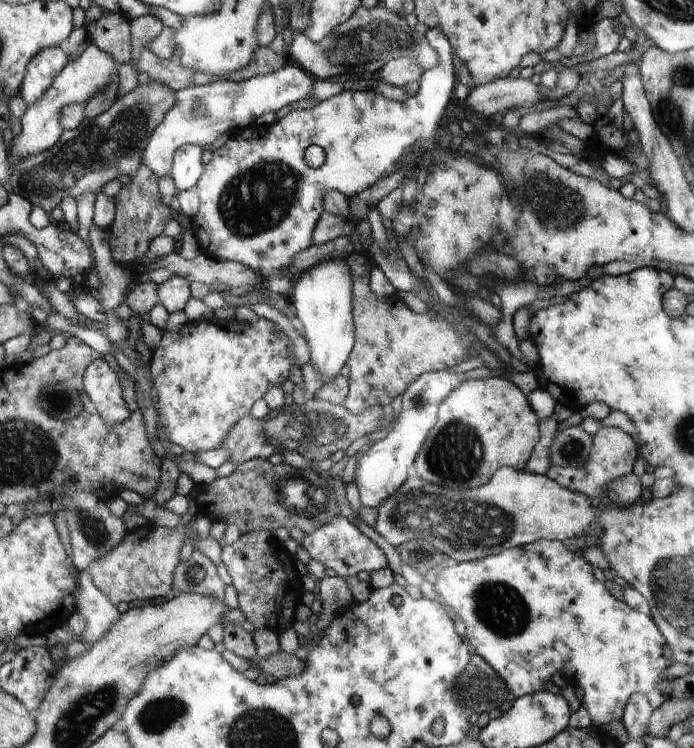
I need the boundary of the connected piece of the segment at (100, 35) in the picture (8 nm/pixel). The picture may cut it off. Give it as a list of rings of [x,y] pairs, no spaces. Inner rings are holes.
[[[106,11],[106,14],[97,22],[93,41],[116,60],[118,65],[130,63],[131,46],[127,39],[128,23],[119,14]]]

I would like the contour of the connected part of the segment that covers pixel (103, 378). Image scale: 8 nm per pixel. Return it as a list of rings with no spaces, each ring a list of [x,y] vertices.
[[[98,358],[86,367],[82,390],[84,396],[89,396],[104,423],[122,424],[131,417],[131,409],[127,400],[124,400],[118,378],[108,368],[108,363],[103,358]]]

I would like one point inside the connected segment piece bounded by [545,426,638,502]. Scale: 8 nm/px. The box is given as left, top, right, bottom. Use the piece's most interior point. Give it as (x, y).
(613, 454)

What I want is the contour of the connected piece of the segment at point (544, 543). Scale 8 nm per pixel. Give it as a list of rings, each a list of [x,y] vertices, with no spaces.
[[[540,539],[539,541],[532,542],[530,545],[518,546],[504,550],[496,555],[487,556],[484,560],[480,560],[480,562],[462,562],[460,564],[454,562],[452,566],[449,564],[438,574],[438,580],[433,586],[438,593],[437,600],[444,602],[444,606],[449,606],[450,611],[455,616],[462,618],[462,622],[466,626],[466,636],[468,637],[468,642],[472,643],[474,654],[480,655],[502,677],[502,680],[506,682],[506,686],[510,689],[512,699],[520,698],[527,694],[534,694],[535,692],[546,691],[548,684],[556,673],[564,674],[570,683],[574,683],[575,686],[579,686],[584,690],[582,705],[591,718],[591,727],[594,730],[600,730],[606,724],[623,720],[623,714],[628,701],[631,700],[635,693],[646,695],[655,689],[660,691],[665,699],[672,697],[673,679],[668,677],[666,670],[672,663],[673,655],[667,640],[659,630],[658,624],[651,616],[632,610],[632,607],[629,607],[628,603],[625,603],[623,600],[616,600],[606,590],[604,583],[594,577],[594,569],[587,559],[583,559],[560,541]]]

